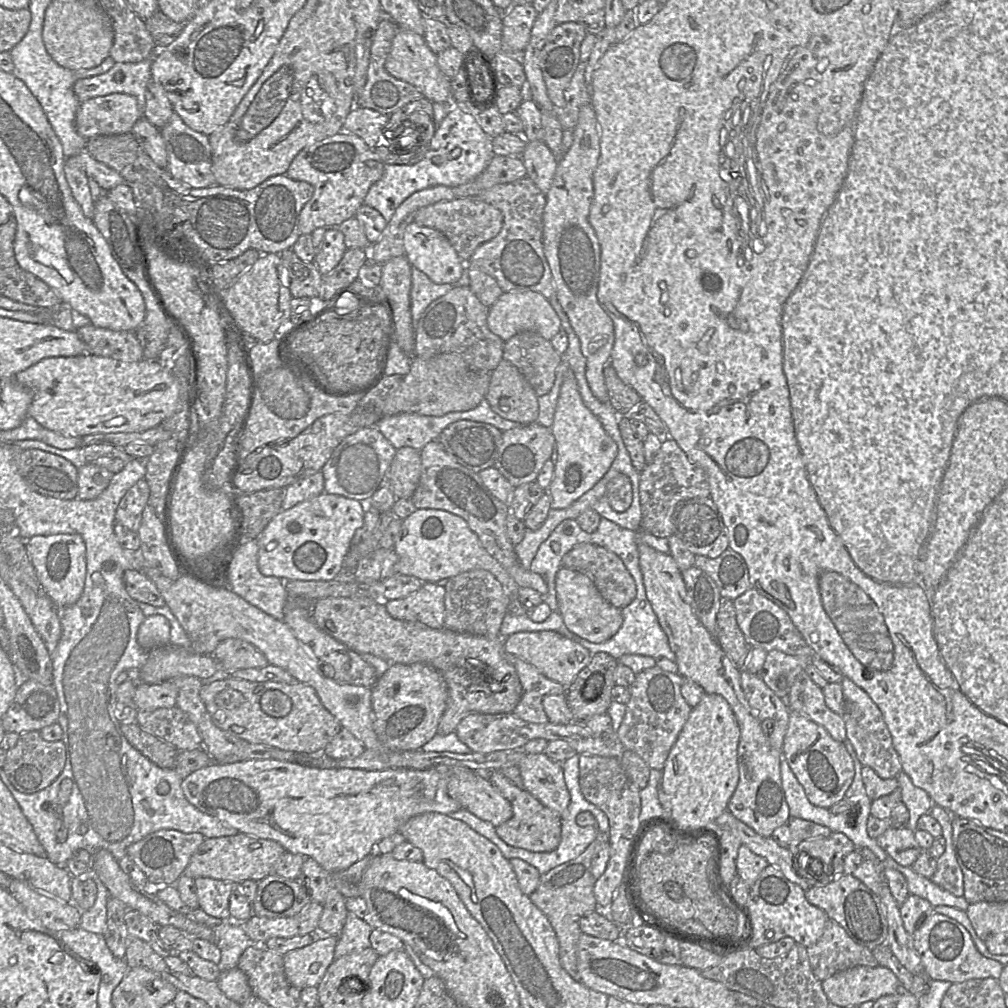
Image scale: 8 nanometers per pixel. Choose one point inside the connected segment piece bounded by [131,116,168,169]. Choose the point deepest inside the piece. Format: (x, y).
(150, 137)

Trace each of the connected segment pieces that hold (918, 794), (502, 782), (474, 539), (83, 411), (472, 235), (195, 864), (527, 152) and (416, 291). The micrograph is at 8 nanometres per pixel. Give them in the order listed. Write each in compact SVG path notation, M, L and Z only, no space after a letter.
M900 772L895 778L901 790L901 802L909 811L909 823L907 828L916 831L918 830L917 822L919 818L932 810L934 802L926 791L913 784L905 772Z
M490 771L489 782L507 799L512 807L512 817L495 827L497 835L508 845L531 852L550 852L557 848L561 840L560 815L543 805L524 789L520 789L499 771Z
M416 509L402 520L401 531L393 546L398 556L397 573L414 576L424 582L443 583L463 572L487 570L503 586L509 597L508 612L527 615L525 608L517 599L519 586L509 576L502 565L481 545L478 536L460 516L439 509Z
M96 355L48 357L18 372L16 379L33 393L28 416L34 418L43 428L64 436L143 432L159 426L179 411L181 384L168 365L158 360L122 362Z
M471 196L422 207L415 214L414 222L441 232L462 261L467 263L481 244L498 235L503 224L503 214L499 209L484 202L479 196Z
M238 833L231 836L205 838L192 855L183 875L196 879L209 877L234 884L245 880L260 881L273 873L285 849L275 840Z
M544 141L526 142L521 159L529 177L543 194L550 189L559 157L556 157Z
M412 267L412 285L410 291L410 305L411 305L411 316L412 321L415 328L416 334L416 324L418 323L420 317L427 309L427 307L436 299L444 296L450 290L459 286L469 286L470 287L470 279L467 270L464 270L461 278L454 283L446 283L446 284L437 284L434 283L424 272L420 271L416 267Z

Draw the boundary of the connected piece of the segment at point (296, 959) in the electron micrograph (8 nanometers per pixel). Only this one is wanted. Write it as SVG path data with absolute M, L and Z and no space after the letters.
M317 935L311 944L285 954L284 972L288 982L298 990L317 987L334 960L337 941L336 935Z

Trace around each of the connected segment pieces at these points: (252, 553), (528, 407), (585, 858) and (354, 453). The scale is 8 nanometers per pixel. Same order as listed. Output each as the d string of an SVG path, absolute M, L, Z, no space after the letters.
M246 539L235 553L228 575L228 588L248 603L282 620L287 600L285 582L264 576L258 569L258 539Z
M503 358L492 371L485 399L504 419L521 425L537 422L538 395L518 368Z
M609 831L599 833L596 839L575 859L561 864L540 876L537 889L529 895L530 901L547 917L557 941L559 960L564 970L578 980L576 966L577 942L581 934L579 921L584 915L597 910L593 893L595 881L591 874L593 856L608 842Z
M376 426L357 430L342 440L321 469L324 492L368 503L386 476L396 451Z

